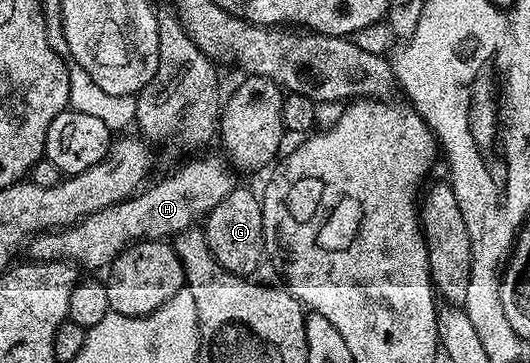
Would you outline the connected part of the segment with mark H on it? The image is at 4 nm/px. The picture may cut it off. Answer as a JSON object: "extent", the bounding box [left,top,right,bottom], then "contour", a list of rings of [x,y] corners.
{"extent":[27,154,235,270],"contour":[[[205,154],[179,167],[170,178],[155,183],[150,190],[142,189],[121,202],[88,214],[74,226],[34,234],[27,243],[28,257],[35,262],[67,262],[97,270],[100,266],[101,269],[109,267],[134,242],[169,240],[196,227],[209,210],[235,188],[234,167],[217,154]]]}

